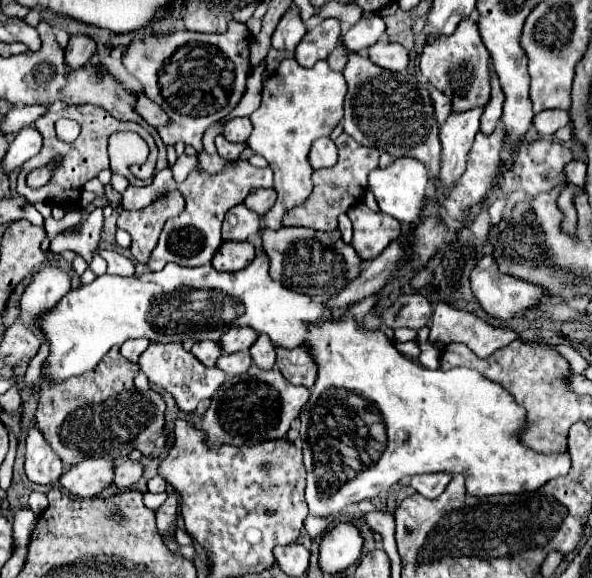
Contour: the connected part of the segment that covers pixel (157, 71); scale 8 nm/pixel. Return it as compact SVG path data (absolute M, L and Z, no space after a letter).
M230 21L228 31L220 35L208 35L208 33L194 33L194 31L170 31L168 35L150 35L140 41L132 41L122 57L124 67L130 75L134 75L142 85L146 95L156 101L172 119L170 125L158 129L162 141L166 145L176 145L178 141L184 141L186 145L192 145L196 151L202 151L202 135L204 131L228 115L240 101L246 89L246 75L250 71L250 31L240 21Z

